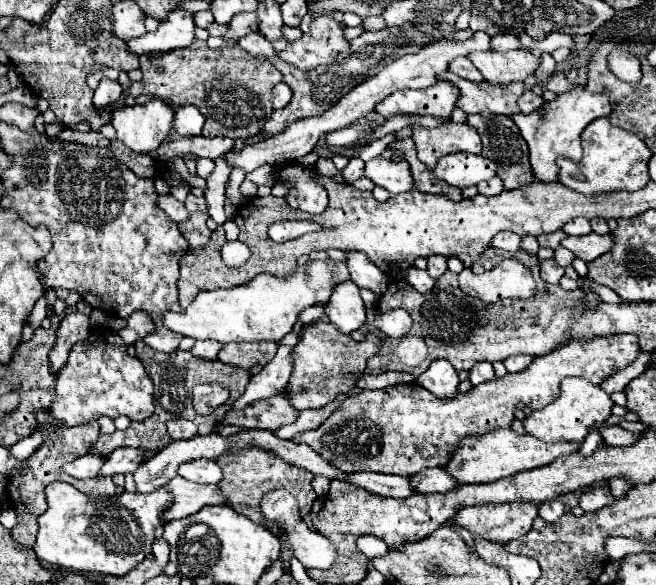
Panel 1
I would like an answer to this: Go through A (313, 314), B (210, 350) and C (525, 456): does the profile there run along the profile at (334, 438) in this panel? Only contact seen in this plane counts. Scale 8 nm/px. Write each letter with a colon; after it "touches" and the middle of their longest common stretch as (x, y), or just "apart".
A: apart
B: apart
C: touches (471, 436)

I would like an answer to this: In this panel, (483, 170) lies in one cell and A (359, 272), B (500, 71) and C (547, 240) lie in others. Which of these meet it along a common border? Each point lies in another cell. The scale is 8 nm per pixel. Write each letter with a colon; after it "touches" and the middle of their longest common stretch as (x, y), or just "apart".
A: apart
B: apart
C: apart

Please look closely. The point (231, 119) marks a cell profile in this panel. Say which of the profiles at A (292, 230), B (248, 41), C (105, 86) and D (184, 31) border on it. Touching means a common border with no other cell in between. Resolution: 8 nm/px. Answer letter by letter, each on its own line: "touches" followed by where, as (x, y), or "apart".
A: apart
B: touches (250, 53)
C: touches (114, 100)
D: touches (168, 50)

